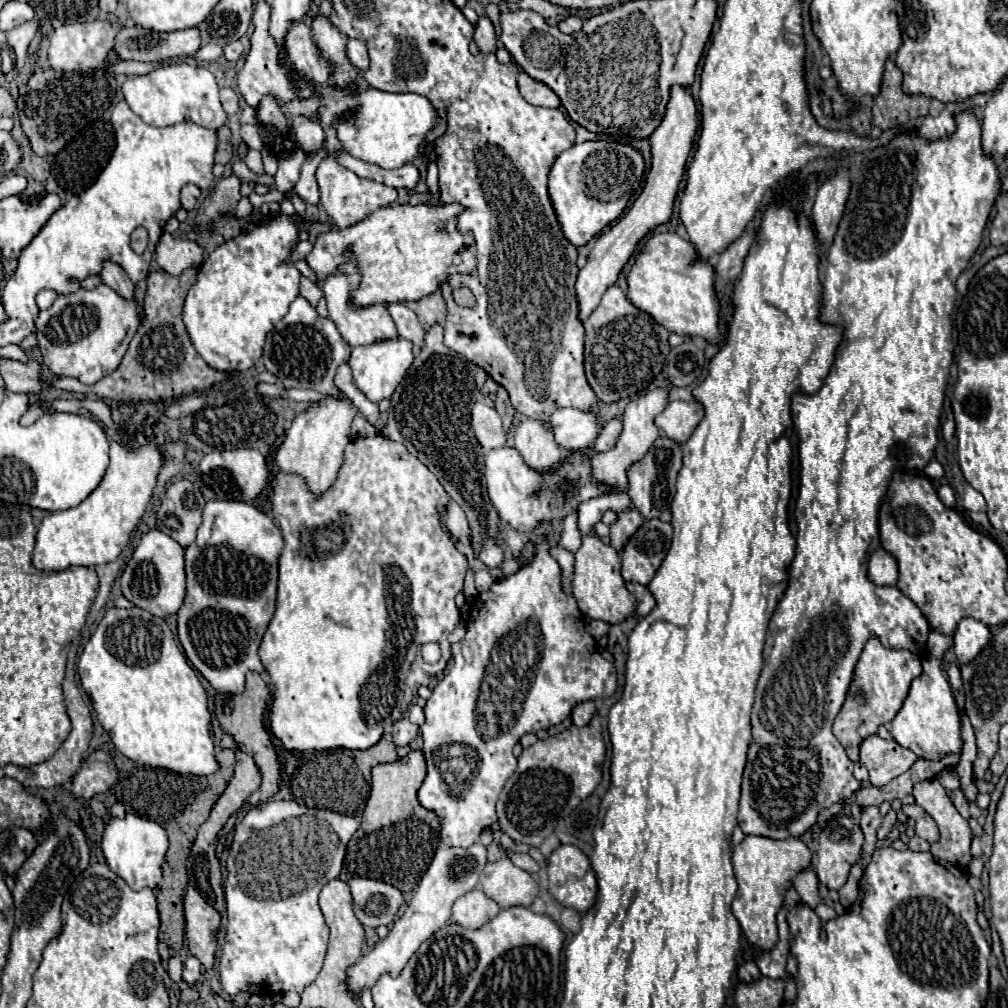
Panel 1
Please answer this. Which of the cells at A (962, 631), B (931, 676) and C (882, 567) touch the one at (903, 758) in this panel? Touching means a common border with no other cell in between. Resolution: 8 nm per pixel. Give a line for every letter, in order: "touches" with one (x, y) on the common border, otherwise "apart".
A: apart
B: touches (905, 747)
C: apart

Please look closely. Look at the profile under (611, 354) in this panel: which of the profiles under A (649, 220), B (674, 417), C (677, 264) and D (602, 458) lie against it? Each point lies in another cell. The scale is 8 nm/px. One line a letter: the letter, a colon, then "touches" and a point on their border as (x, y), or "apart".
A: touches (598, 303)
B: apart
C: touches (646, 312)
D: touches (639, 394)

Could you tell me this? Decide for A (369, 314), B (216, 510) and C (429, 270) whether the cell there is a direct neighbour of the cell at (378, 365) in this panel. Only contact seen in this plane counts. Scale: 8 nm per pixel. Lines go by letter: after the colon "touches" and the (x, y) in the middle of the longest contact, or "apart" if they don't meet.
A: touches (375, 341)
B: apart
C: apart

